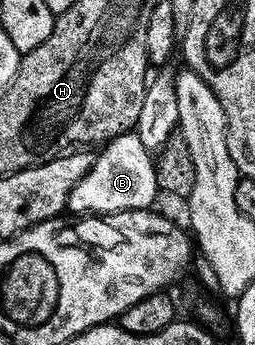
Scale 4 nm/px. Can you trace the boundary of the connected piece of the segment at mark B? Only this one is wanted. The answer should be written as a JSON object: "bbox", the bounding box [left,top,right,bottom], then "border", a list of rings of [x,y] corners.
{"bbox":[68,133,161,217],"border":[[[136,133],[120,135],[117,139],[111,140],[103,148],[104,151],[99,156],[95,156],[92,171],[76,186],[70,193],[68,211],[76,217],[107,217],[109,215],[119,215],[121,211],[147,211],[155,208],[156,195],[161,194],[161,189],[156,176],[156,164],[153,152],[140,140]]]}

